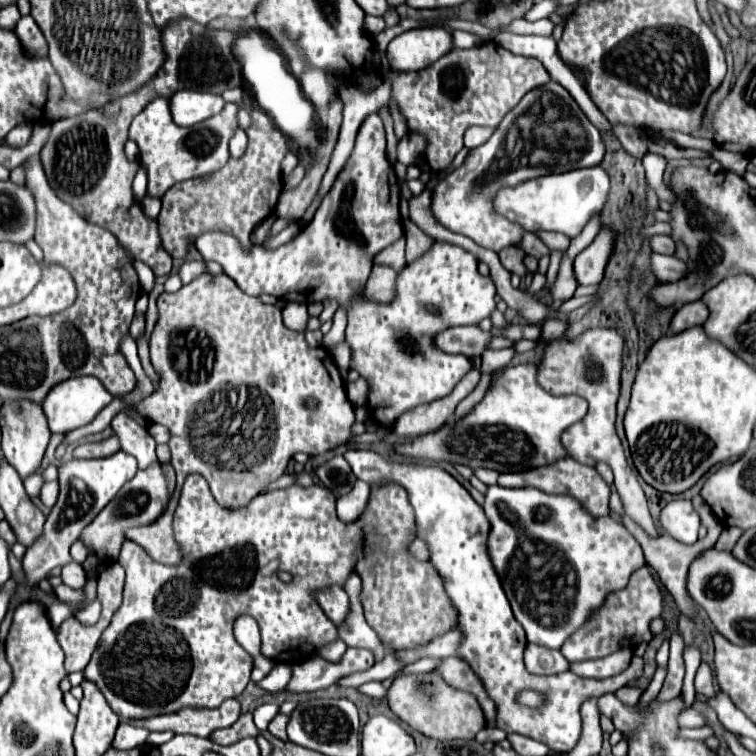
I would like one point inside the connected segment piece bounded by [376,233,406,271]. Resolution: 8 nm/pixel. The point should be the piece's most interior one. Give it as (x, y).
(393, 255)

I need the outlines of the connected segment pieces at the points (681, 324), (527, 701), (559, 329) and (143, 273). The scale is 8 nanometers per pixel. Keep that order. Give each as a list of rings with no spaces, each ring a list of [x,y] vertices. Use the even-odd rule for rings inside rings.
[[[704,301],[688,303],[688,305],[684,305],[684,307],[680,307],[676,311],[676,315],[672,317],[670,329],[674,333],[682,333],[684,329],[690,329],[690,327],[696,327],[696,325],[704,325],[704,321],[708,319],[708,315],[710,315],[710,311],[704,305]]]
[[[524,689],[524,691],[518,693],[516,701],[520,705],[526,705],[526,707],[540,707],[540,705],[546,703],[546,697],[544,697],[544,693],[540,693],[536,689]]]
[[[546,319],[542,323],[542,339],[554,339],[558,335],[562,335],[566,331],[566,323],[558,321],[558,319]]]
[[[136,261],[136,273],[138,273],[138,277],[140,277],[140,285],[142,285],[142,289],[148,293],[152,287],[154,287],[154,273],[152,273],[152,269],[148,267],[148,265],[144,265],[142,261]]]

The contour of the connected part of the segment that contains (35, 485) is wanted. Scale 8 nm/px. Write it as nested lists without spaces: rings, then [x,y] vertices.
[[[36,473],[36,475],[28,477],[28,481],[24,481],[24,487],[26,487],[28,497],[40,497],[40,489],[42,489],[42,485],[44,485],[42,473]]]

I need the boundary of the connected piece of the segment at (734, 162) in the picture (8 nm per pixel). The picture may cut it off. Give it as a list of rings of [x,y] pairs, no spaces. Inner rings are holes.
[[[716,147],[711,152],[711,157],[718,160],[726,171],[734,171],[738,175],[744,175],[746,167],[750,161],[747,155],[741,153],[733,153],[722,149],[722,147]]]

